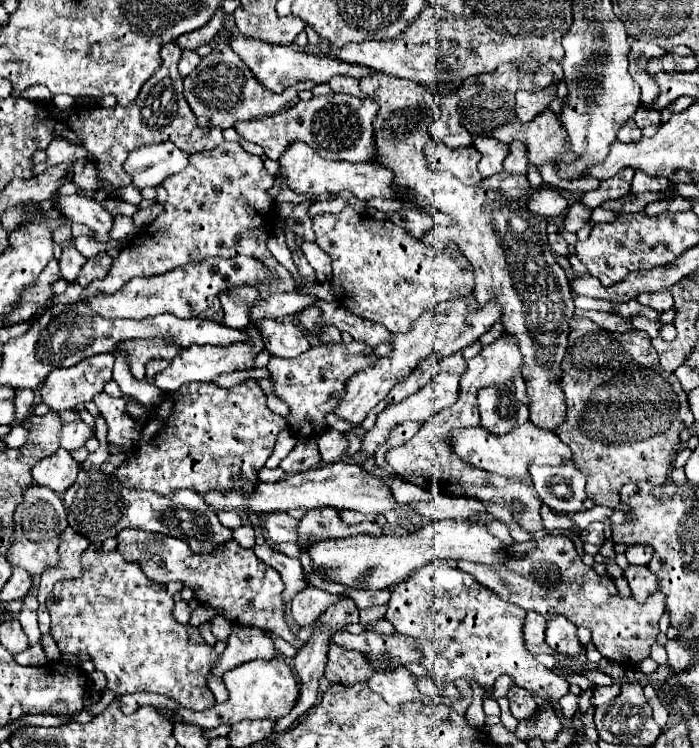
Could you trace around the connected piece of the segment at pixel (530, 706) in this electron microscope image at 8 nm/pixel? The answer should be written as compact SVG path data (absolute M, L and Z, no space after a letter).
M512 686L506 696L510 700L510 710L512 710L512 716L516 720L526 720L536 710L536 702L534 702L532 694L524 688Z

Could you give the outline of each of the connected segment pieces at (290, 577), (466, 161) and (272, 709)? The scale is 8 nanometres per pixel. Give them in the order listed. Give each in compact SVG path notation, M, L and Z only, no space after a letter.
M246 512L246 518L250 520L250 524L254 526L256 530L256 538L258 538L258 544L254 548L256 556L260 560L264 560L268 566L272 566L284 580L284 592L282 592L282 598L284 598L284 606L288 608L292 598L302 592L306 588L306 580L304 580L304 570L300 566L300 560L298 558L288 558L280 552L274 552L268 542L264 540L262 536L262 530L260 530L260 520L262 520L262 514L256 514L256 512Z
M430 138L424 146L424 154L428 158L428 168L436 172L450 172L464 184L478 184L482 180L476 164L480 160L480 152L474 146L466 148L448 148L444 142Z
M274 658L274 660L254 660L254 662L246 662L238 668L232 668L230 672L226 672L222 676L226 688L228 688L228 702L224 704L216 704L210 710L202 710L202 712L192 712L186 708L180 708L176 714L182 718L184 724L196 724L202 728L216 728L218 724L236 724L242 720L256 720L256 718L268 718L268 720L278 720L282 716L286 716L296 700L298 700L298 678L294 676L292 668L282 660L282 658Z

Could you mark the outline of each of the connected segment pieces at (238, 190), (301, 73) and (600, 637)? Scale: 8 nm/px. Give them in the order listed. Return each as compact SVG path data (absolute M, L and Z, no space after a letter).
M222 142L214 150L190 154L190 164L182 172L164 180L164 188L168 192L164 214L160 214L150 226L134 236L126 248L120 250L120 256L110 266L106 278L92 280L88 288L82 290L80 300L84 302L90 296L104 292L114 294L136 276L166 274L178 266L202 262L214 256L250 256L266 264L278 276L278 284L258 286L262 298L268 298L274 292L296 290L296 282L290 272L280 266L266 248L266 240L278 220L274 198L268 194L268 188L272 186L274 178L264 170L260 156L246 152L238 142Z
M230 38L230 46L232 50L246 60L246 66L252 70L252 74L258 78L258 82L262 86L266 86L268 90L280 94L286 88L294 86L296 82L306 82L312 80L316 84L324 84L328 82L332 76L338 74L346 74L346 76L354 76L354 78L364 78L368 74L374 74L372 68L362 68L358 64L348 64L342 62L338 58L328 58L328 56L314 56L314 54L306 54L294 46L278 46L278 44L268 44L268 42L260 42L260 40L252 40L252 38Z
M542 534L530 542L514 544L514 552L524 556L502 566L484 566L460 560L458 568L472 574L480 584L494 590L506 602L524 610L540 612L546 620L566 616L572 624L588 628L594 646L608 660L632 666L650 656L650 646L656 642L660 632L658 620L666 612L666 598L662 592L652 594L644 604L636 602L632 596L622 598L608 576L598 576L582 562L574 544L564 534Z

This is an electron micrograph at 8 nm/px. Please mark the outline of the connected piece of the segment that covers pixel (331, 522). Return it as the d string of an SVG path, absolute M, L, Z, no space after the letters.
M316 508L306 512L298 524L298 544L302 550L308 550L318 540L328 538L346 538L356 534L380 536L382 529L375 522L362 522L359 525L346 526L334 508Z

